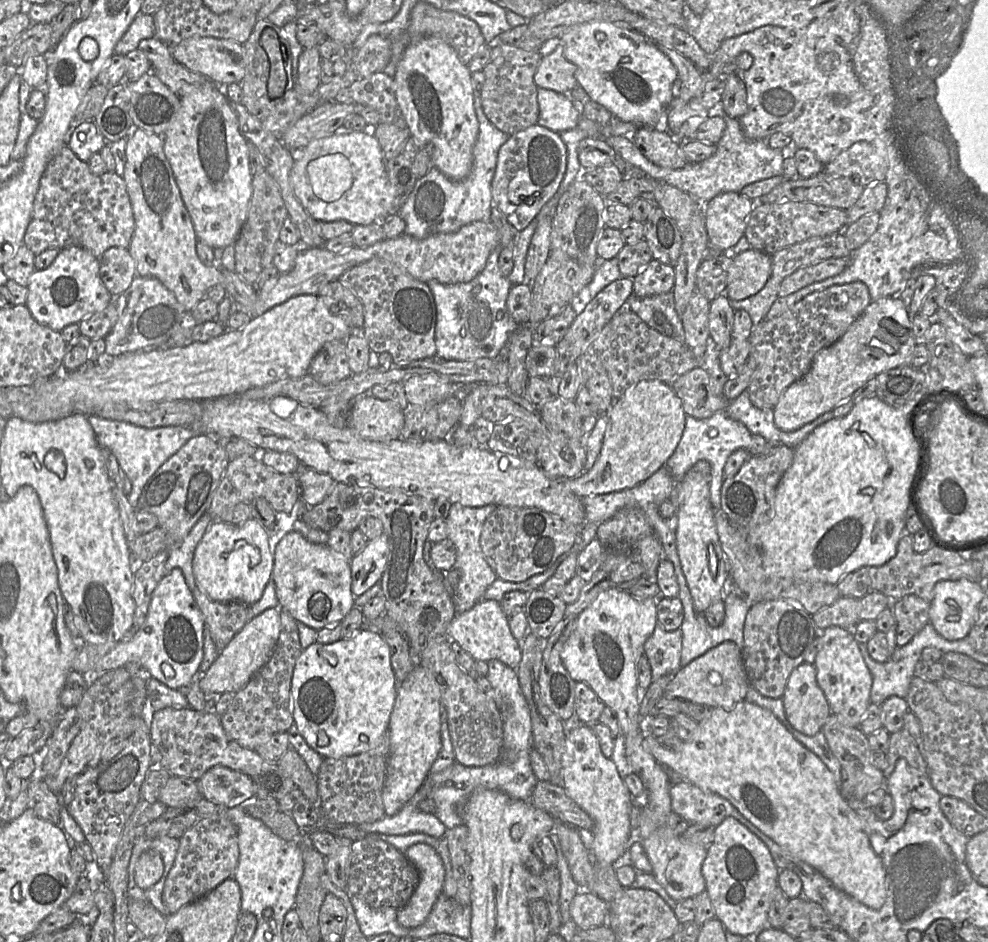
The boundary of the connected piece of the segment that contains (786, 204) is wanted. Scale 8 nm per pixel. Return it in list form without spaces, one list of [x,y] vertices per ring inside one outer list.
[[[782,201],[756,205],[748,218],[744,236],[751,248],[772,255],[785,247],[812,237],[842,233],[846,226],[845,210],[810,202]]]

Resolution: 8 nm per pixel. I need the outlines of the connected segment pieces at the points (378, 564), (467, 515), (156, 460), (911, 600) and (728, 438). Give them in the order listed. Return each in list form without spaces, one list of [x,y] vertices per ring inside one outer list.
[[[383,533],[378,538],[369,540],[365,548],[353,556],[350,561],[351,590],[355,597],[361,596],[380,581],[389,555],[387,536]]]
[[[453,503],[446,518],[447,538],[454,543],[457,551],[454,568],[461,575],[455,595],[453,595],[453,602],[457,614],[471,609],[476,603],[484,599],[483,595],[485,591],[498,578],[486,561],[480,544],[484,522],[495,508],[496,505],[491,504],[481,507],[470,507],[460,503]]]
[[[96,415],[87,416],[100,448],[109,449],[116,457],[122,472],[132,483],[132,491],[128,495],[131,506],[136,510],[142,490],[158,468],[175,454],[196,433],[189,427],[167,426],[143,428],[125,421],[105,419]]]
[[[916,595],[898,600],[892,611],[896,621],[896,644],[906,645],[929,623],[930,603]]]
[[[719,411],[706,419],[697,419],[686,416],[685,428],[682,438],[666,466],[676,482],[699,461],[705,460],[711,466],[711,477],[709,481],[710,501],[715,509],[720,509],[721,487],[724,481],[723,469],[728,457],[738,449],[748,450],[752,444],[752,433],[741,422],[732,419],[726,411]]]

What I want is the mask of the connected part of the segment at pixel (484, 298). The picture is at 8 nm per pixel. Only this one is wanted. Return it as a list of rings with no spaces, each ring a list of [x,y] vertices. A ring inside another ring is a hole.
[[[500,244],[495,247],[490,253],[484,269],[469,282],[443,284],[436,280],[430,280],[426,283],[434,296],[437,311],[436,356],[456,361],[496,358],[508,344],[511,335],[521,326],[508,314],[507,298],[512,284],[499,270],[498,259],[501,250]]]

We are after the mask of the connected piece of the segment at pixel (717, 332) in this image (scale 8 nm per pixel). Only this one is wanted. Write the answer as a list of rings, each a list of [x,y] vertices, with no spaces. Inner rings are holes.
[[[726,295],[710,301],[709,333],[720,349],[729,347],[733,340],[735,310]]]

